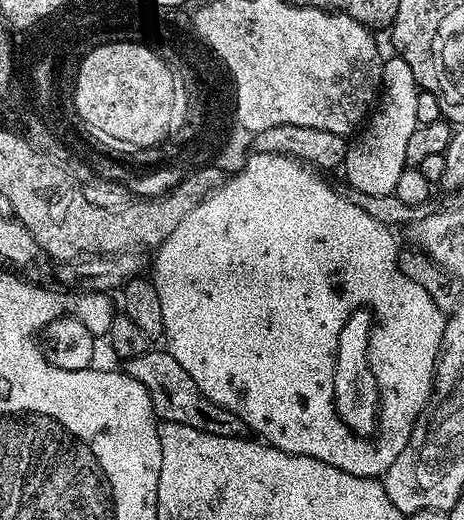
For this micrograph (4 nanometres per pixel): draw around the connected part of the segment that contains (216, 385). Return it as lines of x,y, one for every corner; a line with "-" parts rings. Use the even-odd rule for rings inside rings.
251,152
249,156
250,158
243,163
242,170
235,177
227,176
214,192
208,194
204,203
200,203
196,207
196,211
192,211
192,215
184,215
184,219
178,224
176,231
172,231
172,235
168,235
168,239
164,239
161,245
157,246
155,253
158,254
154,257
152,280
156,287
156,295
160,295
160,307
164,314
165,348
176,359
176,363
180,363
180,367
184,367
184,371
188,371
188,375
192,375
196,387
200,387
200,391
204,391
204,395
208,395
208,399
212,399
212,403
232,411
246,424
247,430
253,431
255,429
259,433
255,433
259,438
275,445
280,451
299,453
305,457
320,459
332,467
340,467
340,471
348,471
350,475
357,477
385,478
388,467
392,467
392,463
396,463
400,451
404,451
419,415
430,404
430,394
434,391
434,367
438,363
438,353
442,349
442,336
446,330
447,314
442,313
440,307
436,307
436,303
432,303
432,299
428,296
428,291
424,291
424,287
412,283
412,279
408,279
408,275
404,275
404,271
400,271
398,266
400,248
398,249
393,235
390,234
393,232
387,226
372,219
372,215
360,211
360,207
352,204
346,196
337,193
328,182
321,181
318,178
321,176
303,162
296,161
292,157
281,157
275,153
-
274,261
318,261
320,263
318,273
312,273
312,281
314,281
314,275
318,275
318,283
314,285
314,291
312,291
312,295
316,297
314,309
310,303
308,305
310,313
306,317
306,323
300,327
302,329
300,339
296,341
292,355
290,355
292,361
288,363
288,369
286,369
288,375
280,379
282,383
278,383
278,387
280,387
278,399
270,399
270,333
254,333
254,293
258,293
258,305
262,305
262,301
266,301
266,317
270,317
270,309
274,309
-
357,309
366,309
373,314
369,366
377,391
381,392
383,389
387,389
384,393
385,413
382,416
384,427
382,428
382,445
379,450
372,450
370,446
362,444
361,441
355,441
354,437
351,437
350,433
343,429
339,420
334,418
334,411
337,407
334,405
333,375
337,359
337,343
345,321

